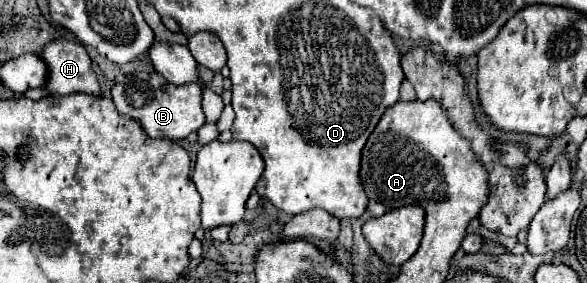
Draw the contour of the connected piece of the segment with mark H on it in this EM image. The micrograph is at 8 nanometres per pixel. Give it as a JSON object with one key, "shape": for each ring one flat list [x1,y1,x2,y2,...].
{"shape":[[58,38,44,46,42,60,48,66,44,90,52,96,64,96,72,92,100,94,98,78,90,66,86,48,76,40]]}

